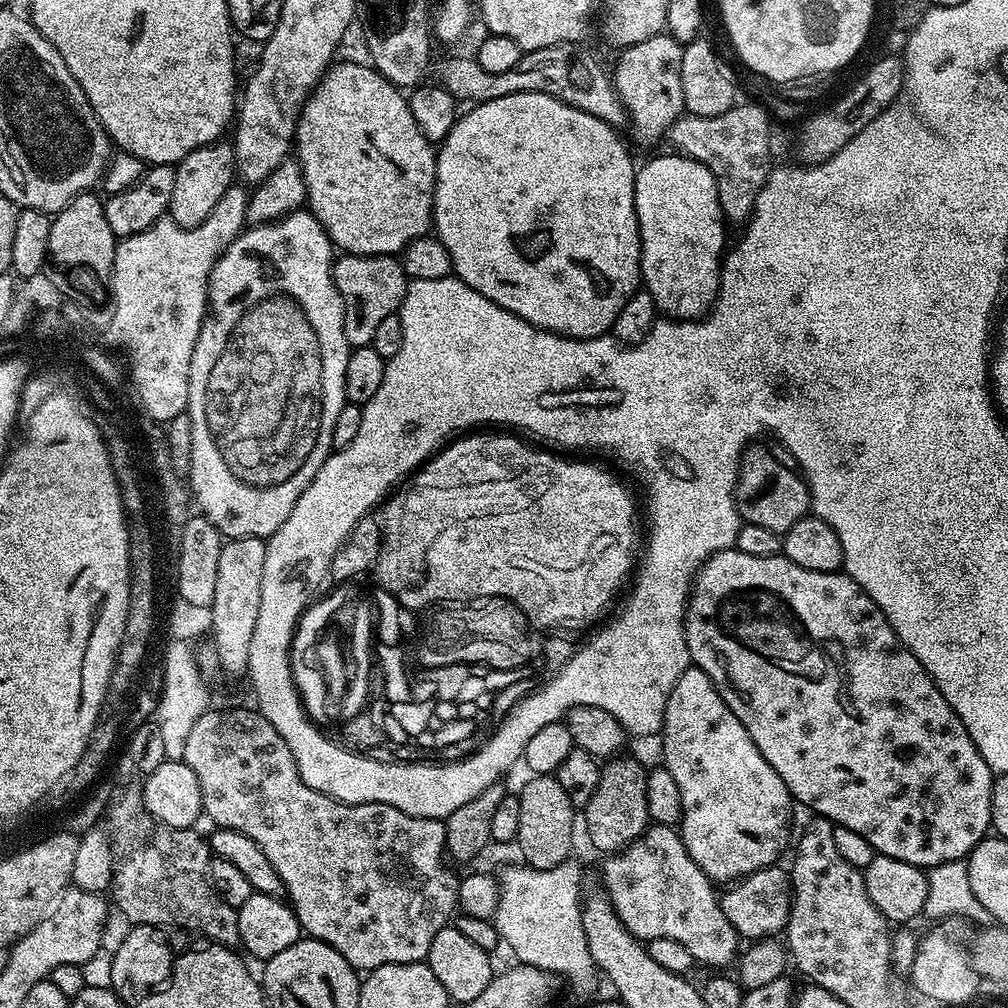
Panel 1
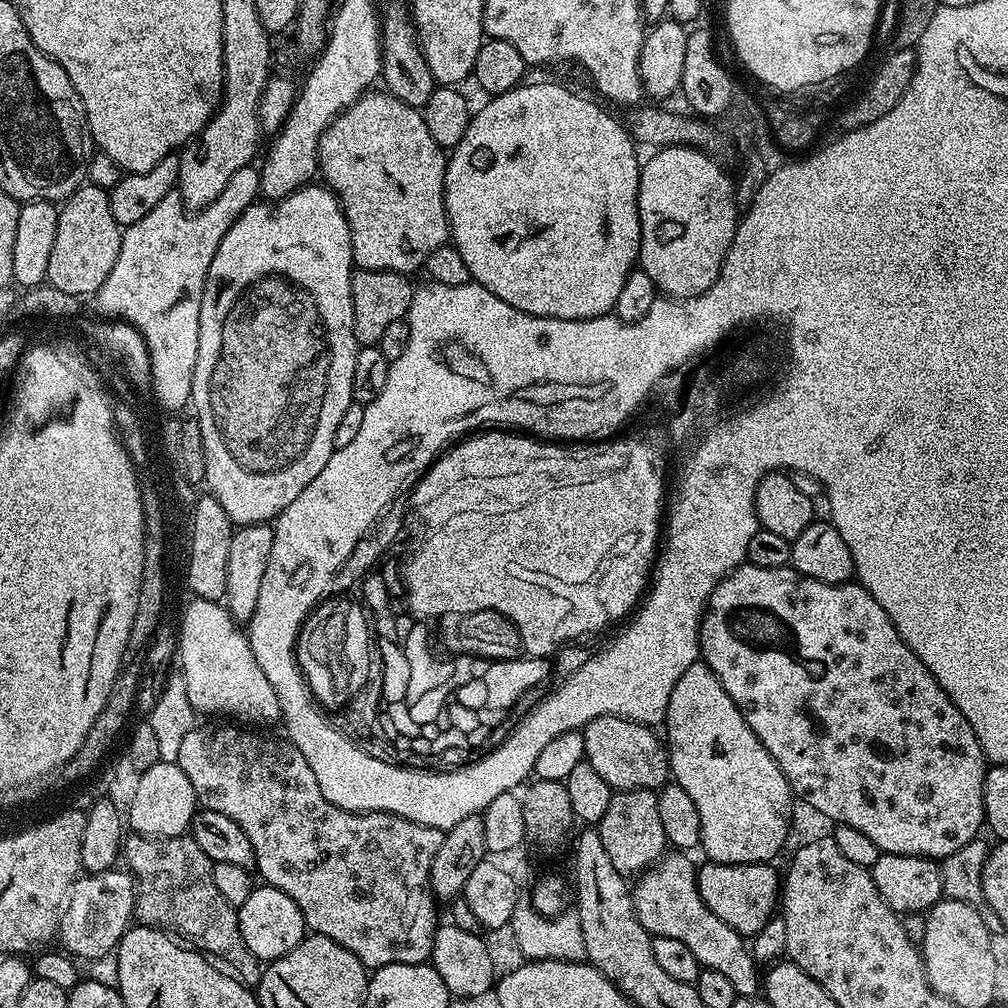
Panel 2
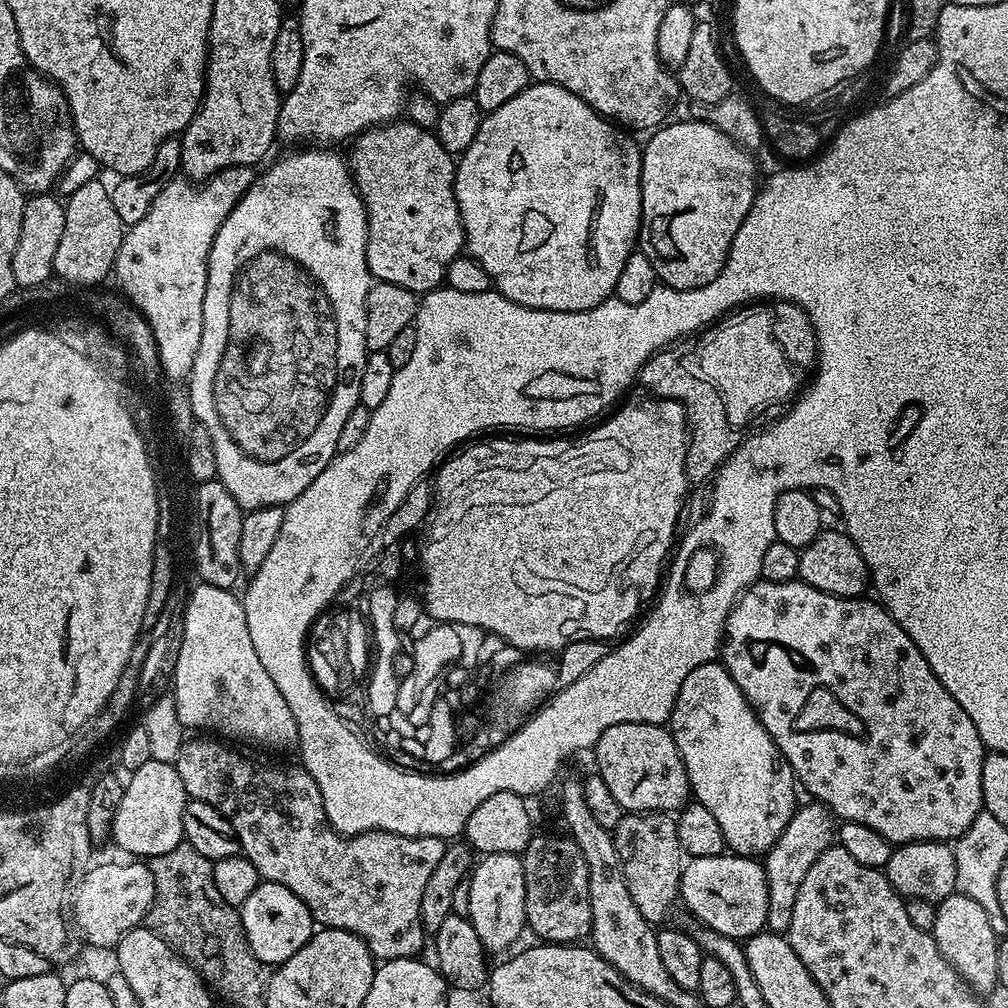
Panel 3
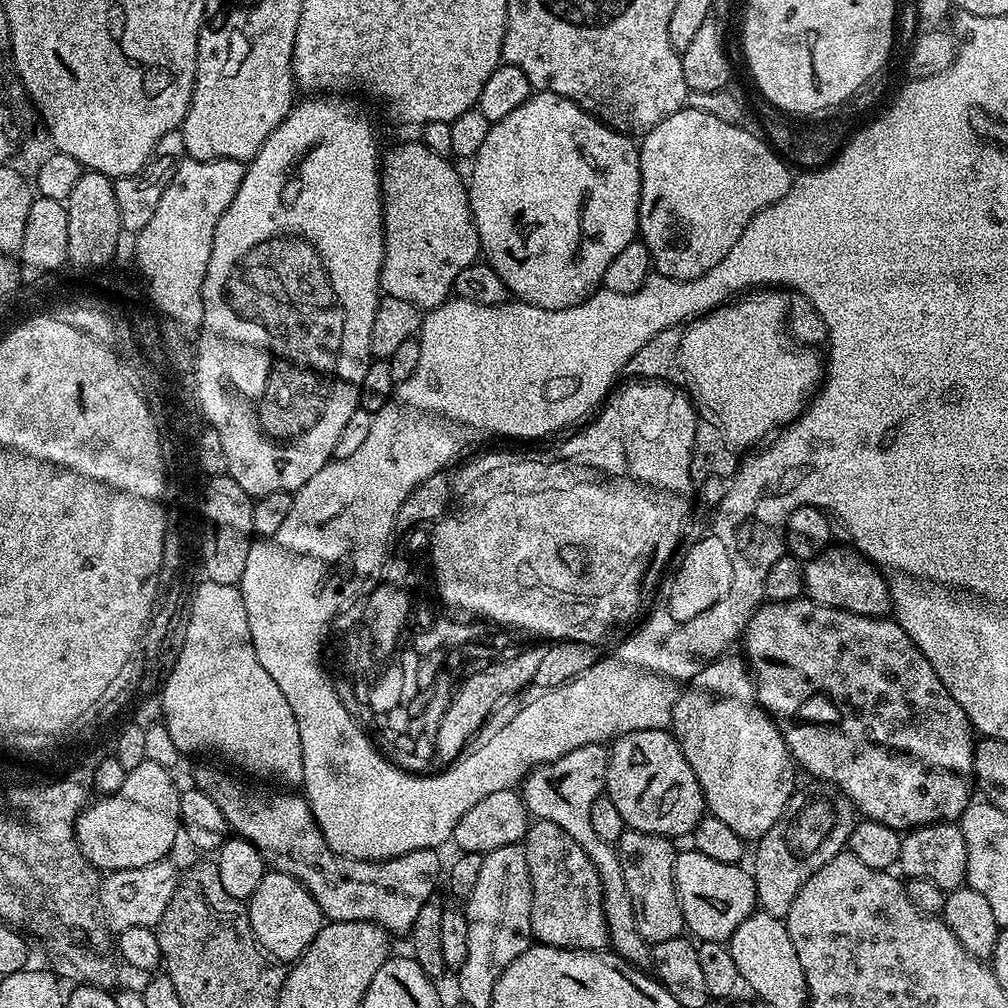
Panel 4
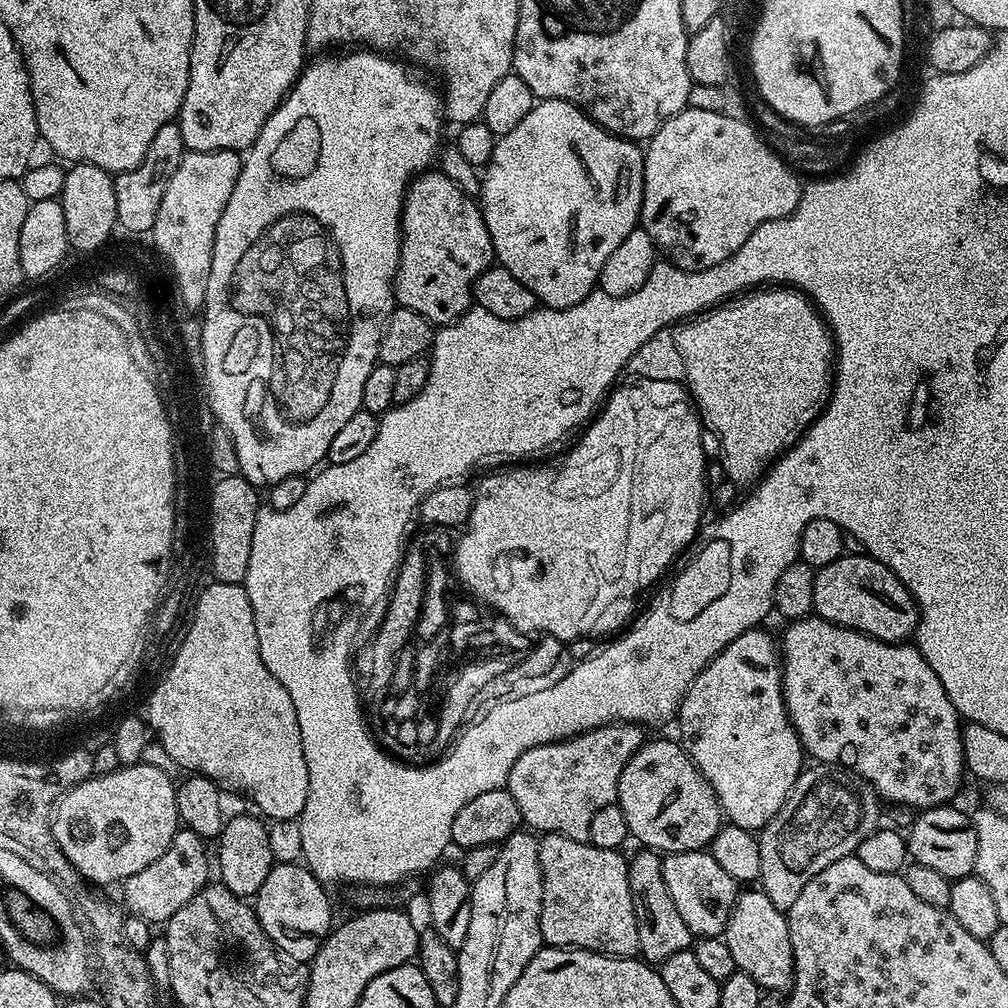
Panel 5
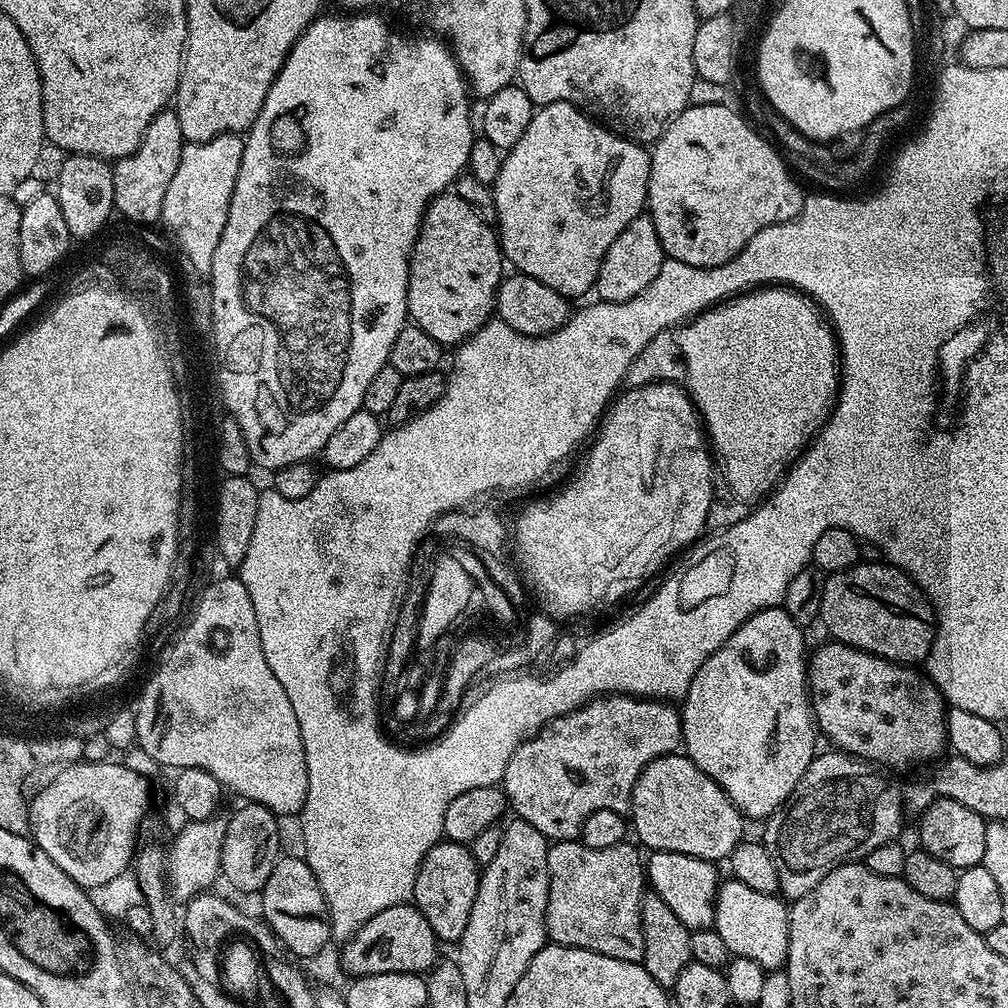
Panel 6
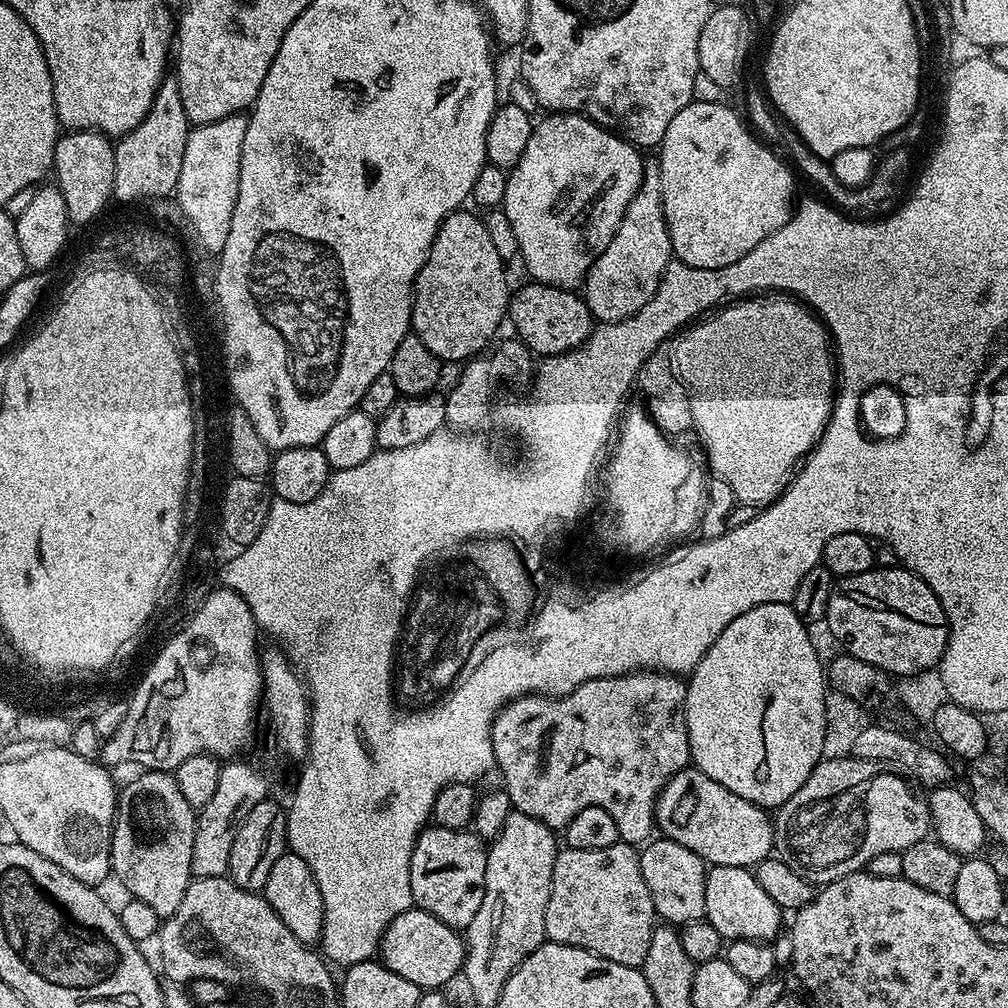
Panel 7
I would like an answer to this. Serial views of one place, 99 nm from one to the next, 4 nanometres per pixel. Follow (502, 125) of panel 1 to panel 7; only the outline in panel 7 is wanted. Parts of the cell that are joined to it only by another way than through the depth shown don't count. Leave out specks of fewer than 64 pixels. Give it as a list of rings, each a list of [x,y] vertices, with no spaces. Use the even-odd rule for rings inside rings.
[[[557,112],[545,115],[545,120],[535,121],[530,142],[522,150],[520,160],[508,172],[506,194],[502,210],[514,226],[514,238],[518,238],[519,259],[524,260],[533,281],[555,288],[576,290],[581,287],[594,262],[610,246],[630,198],[642,186],[645,157],[635,144],[594,123],[575,112]]]

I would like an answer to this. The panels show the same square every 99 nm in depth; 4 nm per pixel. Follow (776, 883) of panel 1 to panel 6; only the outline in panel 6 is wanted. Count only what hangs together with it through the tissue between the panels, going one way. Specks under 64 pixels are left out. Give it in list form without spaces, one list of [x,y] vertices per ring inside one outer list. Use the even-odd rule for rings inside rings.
[[[652,852],[649,857],[646,860],[647,883],[651,891],[656,892],[658,898],[662,898],[666,906],[670,906],[670,910],[674,910],[675,916],[682,921],[682,926],[690,930],[713,927],[716,922],[716,892],[722,883],[722,876],[716,873],[717,865],[711,860],[694,858],[677,852]]]

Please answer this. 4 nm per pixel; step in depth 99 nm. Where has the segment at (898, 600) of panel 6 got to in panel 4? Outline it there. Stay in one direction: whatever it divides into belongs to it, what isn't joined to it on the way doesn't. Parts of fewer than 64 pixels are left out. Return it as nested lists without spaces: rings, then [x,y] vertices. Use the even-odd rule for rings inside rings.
[[[829,546],[804,566],[804,596],[822,606],[846,610],[859,616],[887,617],[892,599],[884,573],[852,546]]]

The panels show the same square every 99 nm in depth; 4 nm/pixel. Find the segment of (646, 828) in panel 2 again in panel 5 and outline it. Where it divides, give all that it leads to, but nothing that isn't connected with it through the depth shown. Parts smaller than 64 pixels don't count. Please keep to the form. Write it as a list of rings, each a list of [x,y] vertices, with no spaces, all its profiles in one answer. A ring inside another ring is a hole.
[[[640,850],[636,857],[628,860],[628,877],[638,922],[639,955],[647,963],[658,966],[663,960],[670,958],[670,954],[689,951],[693,947],[694,937],[686,922],[682,922],[682,914],[678,914],[678,906],[674,906],[670,890],[666,890],[663,859],[655,851]]]

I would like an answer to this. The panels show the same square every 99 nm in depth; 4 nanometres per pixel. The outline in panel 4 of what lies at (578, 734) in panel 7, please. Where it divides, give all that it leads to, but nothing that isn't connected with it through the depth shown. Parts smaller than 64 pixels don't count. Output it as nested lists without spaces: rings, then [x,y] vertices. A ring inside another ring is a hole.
[[[604,744],[578,746],[578,750],[570,750],[570,754],[562,754],[562,758],[554,762],[539,764],[524,777],[522,795],[529,813],[554,822],[554,826],[566,830],[566,834],[586,850],[602,882],[602,902],[611,951],[628,963],[640,966],[643,960],[645,963],[649,959],[650,948],[644,943],[642,934],[638,934],[636,911],[632,909],[630,894],[626,890],[626,878],[622,878],[620,853],[613,845],[598,838],[598,834],[594,834],[594,826],[590,826],[590,806],[594,806],[594,798],[598,798],[606,788],[608,753],[609,749]]]

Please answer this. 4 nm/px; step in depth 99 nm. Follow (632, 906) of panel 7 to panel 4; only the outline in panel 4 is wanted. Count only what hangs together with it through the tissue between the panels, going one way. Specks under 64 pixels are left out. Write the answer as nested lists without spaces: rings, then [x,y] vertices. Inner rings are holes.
[[[537,819],[529,823],[522,847],[526,854],[526,870],[530,870],[532,901],[530,926],[541,944],[555,948],[571,948],[574,952],[598,952],[609,947],[608,927],[602,902],[602,882],[594,862],[566,830],[554,822]]]

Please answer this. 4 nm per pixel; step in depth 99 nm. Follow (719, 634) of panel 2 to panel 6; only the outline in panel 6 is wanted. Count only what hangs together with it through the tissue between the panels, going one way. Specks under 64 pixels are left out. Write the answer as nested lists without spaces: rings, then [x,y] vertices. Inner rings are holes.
[[[827,643],[813,656],[811,653],[808,660],[808,695],[817,729],[823,735],[825,732],[839,751],[885,769],[912,768],[915,764],[931,765],[946,748],[946,701],[935,684],[915,667],[895,664],[893,660],[875,656],[849,644]]]

